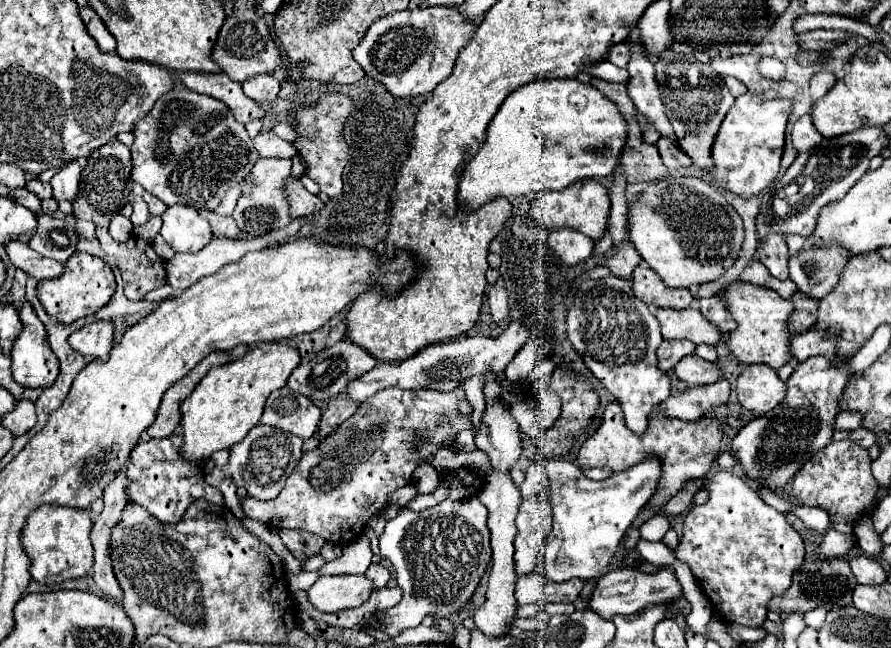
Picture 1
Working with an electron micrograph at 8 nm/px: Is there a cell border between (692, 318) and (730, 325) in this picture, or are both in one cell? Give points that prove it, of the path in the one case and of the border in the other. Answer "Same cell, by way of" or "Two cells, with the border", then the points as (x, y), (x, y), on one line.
Two cells, with the border (693, 306), (698, 308), (700, 313), (706, 316), (706, 319), (715, 323), (720, 328), (720, 331), (723, 331), (726, 335)

